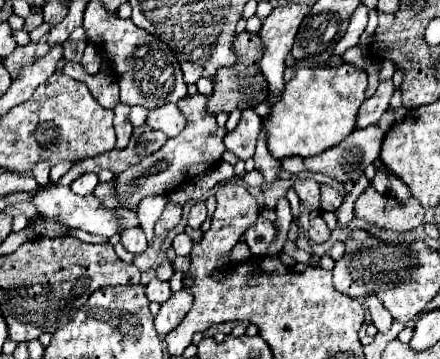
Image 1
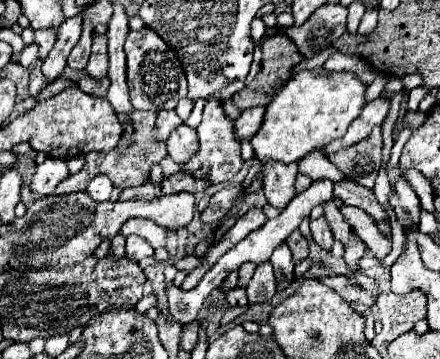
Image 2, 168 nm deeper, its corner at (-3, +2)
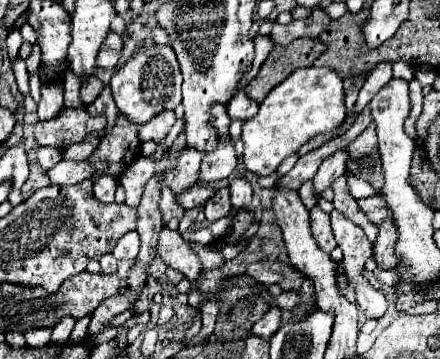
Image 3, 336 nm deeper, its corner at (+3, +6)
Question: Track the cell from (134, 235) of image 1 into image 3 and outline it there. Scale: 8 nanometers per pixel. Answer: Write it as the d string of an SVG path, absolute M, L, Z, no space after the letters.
M135 230L121 236L117 246L113 248L113 256L117 260L135 260L137 254L139 254L139 234Z

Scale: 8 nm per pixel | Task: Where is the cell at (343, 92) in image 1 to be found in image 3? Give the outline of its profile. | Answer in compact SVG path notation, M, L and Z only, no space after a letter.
M297 68L259 104L259 114L243 122L243 162L257 176L267 176L305 142L335 130L347 116L343 100L343 80L331 68Z

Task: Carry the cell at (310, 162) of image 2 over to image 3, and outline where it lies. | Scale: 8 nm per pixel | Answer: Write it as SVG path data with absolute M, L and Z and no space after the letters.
M347 174L347 184L349 184L349 194L353 198L365 198L365 196L373 196L373 194L379 194L379 190L373 190L365 180L353 176L353 174Z

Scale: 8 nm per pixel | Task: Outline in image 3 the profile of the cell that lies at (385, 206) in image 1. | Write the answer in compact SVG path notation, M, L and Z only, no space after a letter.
M345 176L337 178L331 188L333 188L333 192L335 192L333 206L335 206L343 216L349 216L349 220L353 220L359 228L363 228L363 232L365 232L365 236L369 238L369 242L375 242L375 238L377 238L377 226L373 226L373 224L365 218L365 214L359 210L355 198L353 198L353 196L349 194L349 190L347 190Z

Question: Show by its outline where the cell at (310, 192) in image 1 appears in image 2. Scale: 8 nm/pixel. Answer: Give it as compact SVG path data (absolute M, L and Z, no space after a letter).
M333 200L325 204L325 218L329 220L329 226L335 234L335 240L339 240L343 246L347 246L353 238L353 230L351 230L351 224L339 212L339 208L333 204Z

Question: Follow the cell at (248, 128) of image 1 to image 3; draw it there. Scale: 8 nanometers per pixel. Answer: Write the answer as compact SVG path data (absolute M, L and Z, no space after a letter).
M239 90L239 92L231 98L231 102L227 104L227 114L229 114L231 120L241 120L241 122L245 122L245 120L253 118L253 116L257 114L257 110L259 110L259 104L253 102L253 100L249 100L243 90Z

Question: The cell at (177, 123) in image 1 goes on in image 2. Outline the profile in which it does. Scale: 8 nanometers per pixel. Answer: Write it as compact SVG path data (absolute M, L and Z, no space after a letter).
M181 124L171 134L171 138L167 142L167 150L169 150L169 158L173 162L179 162L179 166L183 166L197 154L197 132L193 128Z

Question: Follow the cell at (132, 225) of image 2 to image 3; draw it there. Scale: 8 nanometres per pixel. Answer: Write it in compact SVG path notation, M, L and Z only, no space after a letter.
M167 226L161 228L159 232L159 240L157 240L157 248L155 254L171 268L179 270L187 280L197 280L199 274L203 272L201 262L197 258L197 254L189 248L189 244L181 238L179 232L169 230Z

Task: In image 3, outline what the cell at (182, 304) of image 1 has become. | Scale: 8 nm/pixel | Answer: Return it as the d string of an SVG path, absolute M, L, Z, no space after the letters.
M339 150L337 154L323 160L323 164L319 166L319 170L317 170L315 178L313 178L313 192L321 194L325 188L329 188L333 184L335 178L343 176L345 174L345 162L347 162L345 150Z

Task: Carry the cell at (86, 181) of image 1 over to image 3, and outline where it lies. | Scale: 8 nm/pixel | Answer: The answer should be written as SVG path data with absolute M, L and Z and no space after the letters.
M101 176L95 184L93 184L93 194L99 202L113 202L113 196L115 196L115 188L117 188L117 180L115 178L109 178L109 176Z

